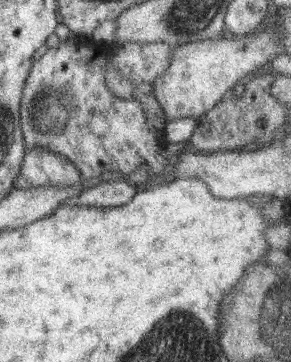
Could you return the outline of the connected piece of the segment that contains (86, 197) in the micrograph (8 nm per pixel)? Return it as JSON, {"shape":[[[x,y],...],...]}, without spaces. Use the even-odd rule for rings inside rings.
{"shape":[[[125,181],[100,182],[95,187],[86,188],[77,196],[75,202],[85,207],[115,207],[125,206],[137,191],[136,185]]]}

